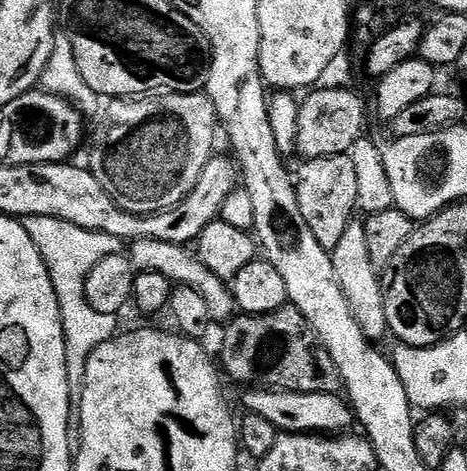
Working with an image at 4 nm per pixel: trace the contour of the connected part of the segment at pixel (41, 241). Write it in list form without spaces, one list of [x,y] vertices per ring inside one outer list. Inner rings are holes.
[[[26,218],[24,224],[27,236],[35,240],[35,248],[39,248],[39,256],[43,256],[43,264],[47,264],[47,272],[59,300],[59,316],[63,320],[67,352],[69,396],[70,399],[79,400],[83,396],[91,352],[95,352],[99,344],[107,344],[107,340],[118,333],[115,314],[95,312],[95,308],[91,308],[87,300],[87,278],[91,276],[91,270],[95,268],[95,264],[99,264],[99,260],[107,260],[107,256],[122,253],[123,244],[115,236],[103,236],[99,232],[67,224],[58,218]]]

